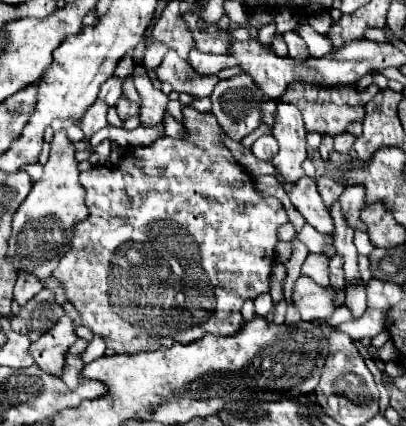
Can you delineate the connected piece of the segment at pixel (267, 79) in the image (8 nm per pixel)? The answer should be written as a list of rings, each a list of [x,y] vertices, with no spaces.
[[[233,40],[229,54],[237,58],[241,72],[251,76],[257,88],[261,88],[261,92],[271,100],[281,98],[285,88],[297,76],[303,76],[307,82],[313,82],[317,78],[317,72],[309,70],[305,66],[305,60],[279,58],[271,48],[261,46],[257,40]]]

